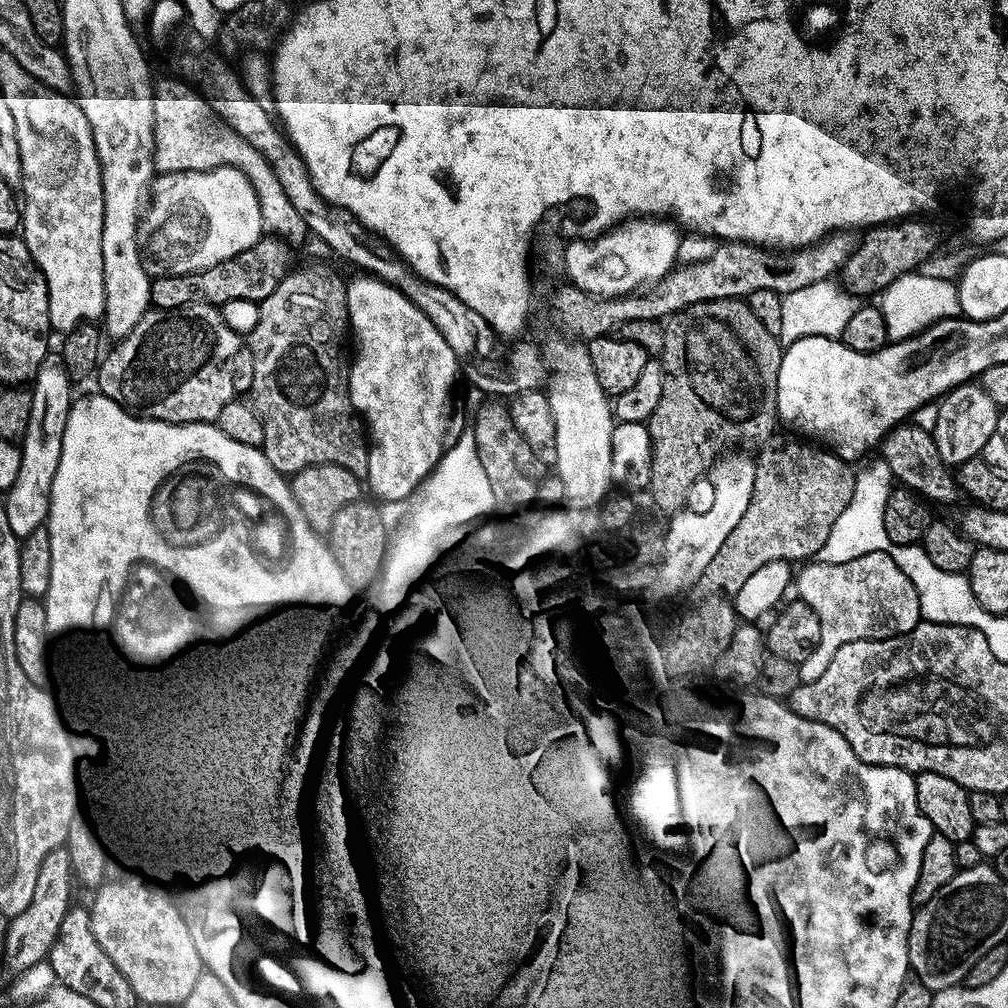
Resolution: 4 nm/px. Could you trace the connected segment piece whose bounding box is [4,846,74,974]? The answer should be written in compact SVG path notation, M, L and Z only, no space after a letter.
M64 847L50 850L50 854L42 858L30 904L26 910L7 921L8 929L4 932L4 964L12 974L25 972L30 966L47 961L50 946L54 946L54 938L58 938L58 926L62 926L62 918L66 918L70 907L68 883L71 885L73 880L70 858Z

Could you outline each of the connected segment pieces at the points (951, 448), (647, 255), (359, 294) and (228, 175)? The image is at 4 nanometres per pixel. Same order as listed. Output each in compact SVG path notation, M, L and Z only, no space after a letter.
M969 382L944 393L939 404L940 409L936 412L936 421L930 424L930 431L940 457L950 466L959 466L962 462L981 455L986 442L990 442L990 434L994 434L994 426L998 426L1001 413L994 398L990 398L988 391L979 383Z
M634 216L617 223L611 230L601 231L598 236L579 239L569 239L566 244L564 272L567 279L590 294L614 298L641 291L677 267L682 238L679 229L667 219Z
M360 274L357 280L349 279L348 286L348 322L350 325L351 335L356 336L356 356L351 357L350 367L348 370L348 388L350 402L355 410L360 413L363 423L366 425L366 436L370 441L368 445L368 475L366 477L366 488L373 492L371 495L377 501L380 500L404 500L407 501L412 493L428 479L436 470L436 465L440 459L446 455L446 449L449 447L450 439L448 435L452 432L452 387L456 384L456 376L458 380L458 365L454 350L450 350L450 346L446 342L446 338L442 338L442 334L438 334L438 330L430 322L430 318L426 318L426 314L422 314L422 310L418 310L416 304L410 302L410 298L402 295L397 288L392 288L385 282L371 274Z
M218 168L212 172L180 172L157 175L150 203L140 221L138 239L140 259L148 275L177 276L200 272L223 260L250 250L265 235L258 196L244 173L236 168Z

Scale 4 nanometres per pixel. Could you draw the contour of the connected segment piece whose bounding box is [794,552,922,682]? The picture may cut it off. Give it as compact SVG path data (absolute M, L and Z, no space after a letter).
M887 552L862 554L848 562L825 564L808 562L799 569L794 580L799 599L815 608L824 629L818 646L800 665L801 681L817 680L826 674L830 658L846 642L855 640L885 640L888 636L902 636L921 623L920 595L910 578Z

